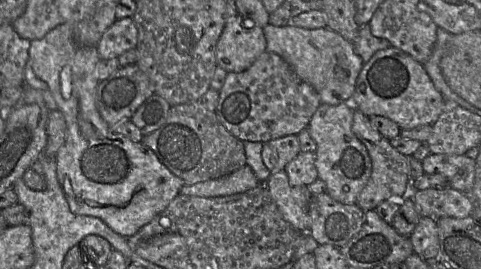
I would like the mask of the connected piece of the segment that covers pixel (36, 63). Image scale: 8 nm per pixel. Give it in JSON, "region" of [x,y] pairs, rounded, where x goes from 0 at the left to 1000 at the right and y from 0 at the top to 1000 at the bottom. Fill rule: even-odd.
{"region":[[[129,86],[89,141],[62,156],[58,227],[69,268],[100,316],[102,379],[129,416],[137,450],[137,524],[121,558],[114,595],[121,677],[148,788],[202,807],[241,866],[268,881],[339,788],[376,721],[376,699],[387,680],[362,651],[310,546],[237,491],[210,435],[200,390],[206,309],[200,245],[206,223],[202,175],[170,175],[156,160],[143,86]]]}

